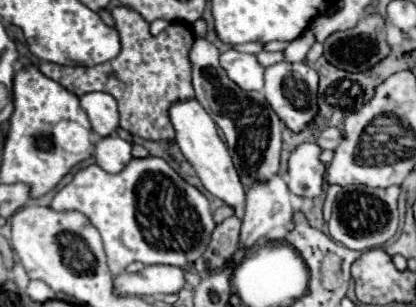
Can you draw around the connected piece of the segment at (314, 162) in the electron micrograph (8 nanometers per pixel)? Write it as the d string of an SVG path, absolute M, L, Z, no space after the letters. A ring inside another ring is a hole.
M316 143L298 145L288 159L288 189L298 197L318 197L326 167L318 159L320 147Z

